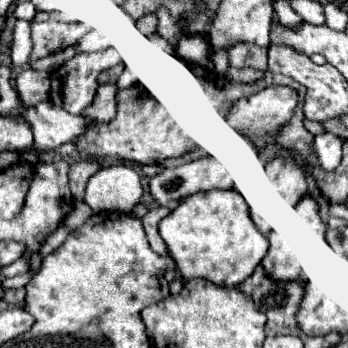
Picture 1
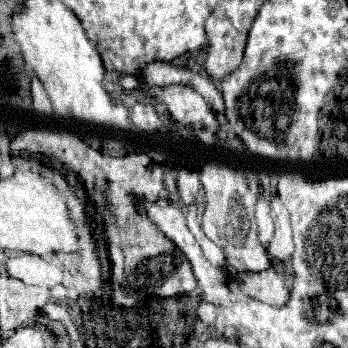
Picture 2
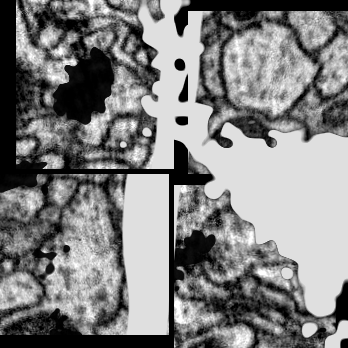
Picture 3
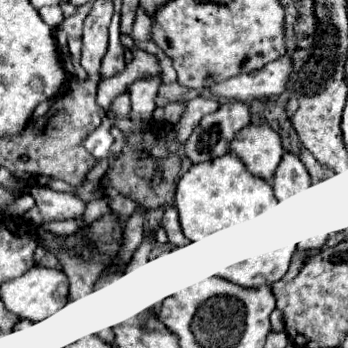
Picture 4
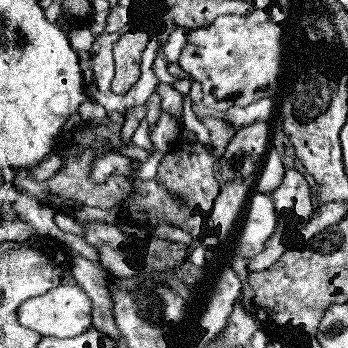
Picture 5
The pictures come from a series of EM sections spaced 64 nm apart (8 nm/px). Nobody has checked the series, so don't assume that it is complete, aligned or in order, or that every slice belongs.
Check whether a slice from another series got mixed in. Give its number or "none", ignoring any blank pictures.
2

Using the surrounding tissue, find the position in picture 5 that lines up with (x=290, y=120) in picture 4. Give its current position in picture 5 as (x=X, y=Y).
(x=287, y=138)

